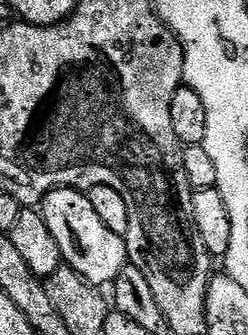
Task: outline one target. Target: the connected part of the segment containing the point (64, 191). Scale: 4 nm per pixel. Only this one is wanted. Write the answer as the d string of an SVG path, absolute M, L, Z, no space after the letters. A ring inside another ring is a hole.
M57 187L43 196L38 210L44 217L46 229L60 250L61 260L71 267L89 285L104 283L111 285L118 273L128 263L128 245L121 236L115 235L110 228L94 213L94 205L83 190L74 187Z

